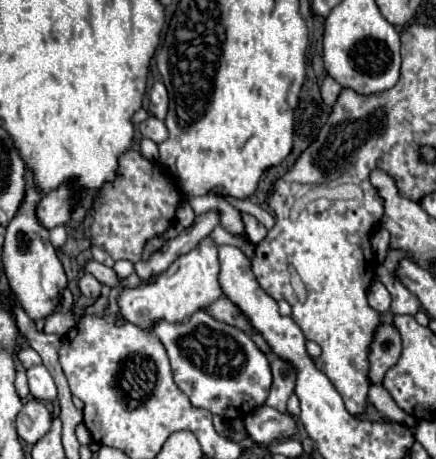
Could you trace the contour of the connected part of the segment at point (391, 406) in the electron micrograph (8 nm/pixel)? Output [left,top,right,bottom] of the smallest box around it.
[369,384,417,426]

